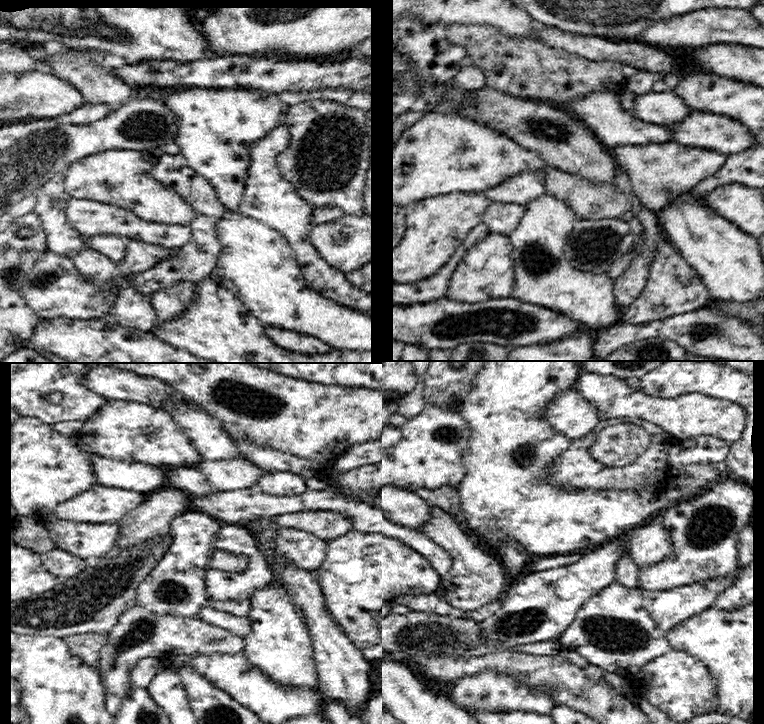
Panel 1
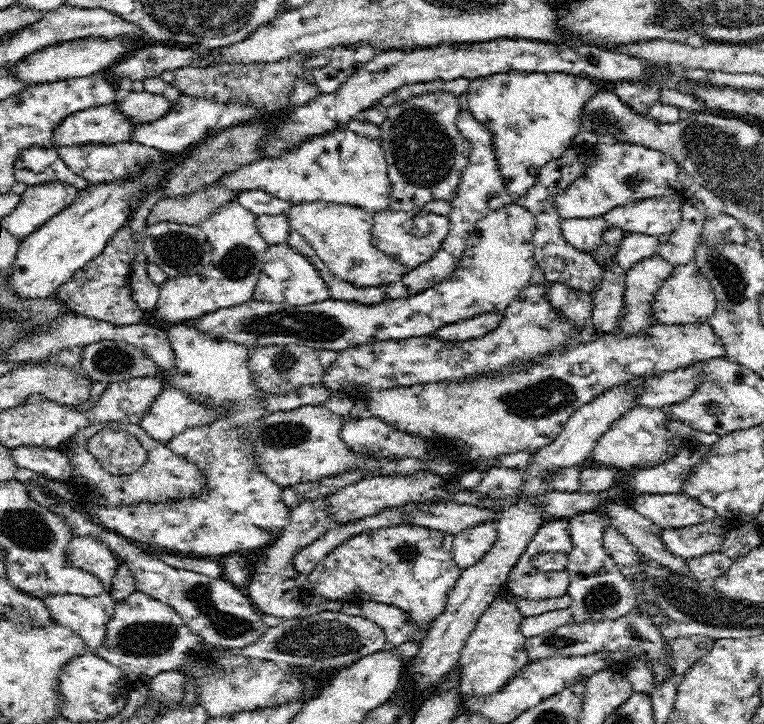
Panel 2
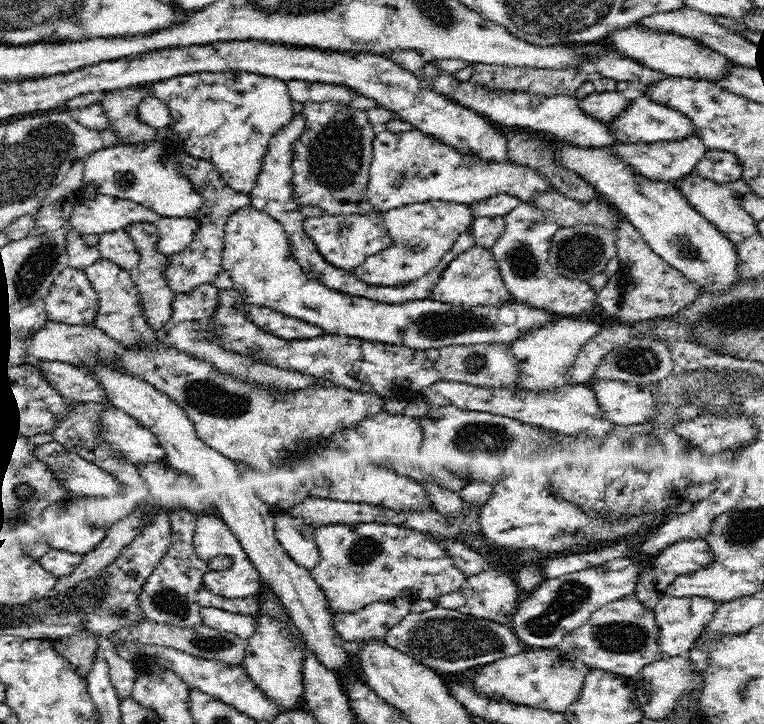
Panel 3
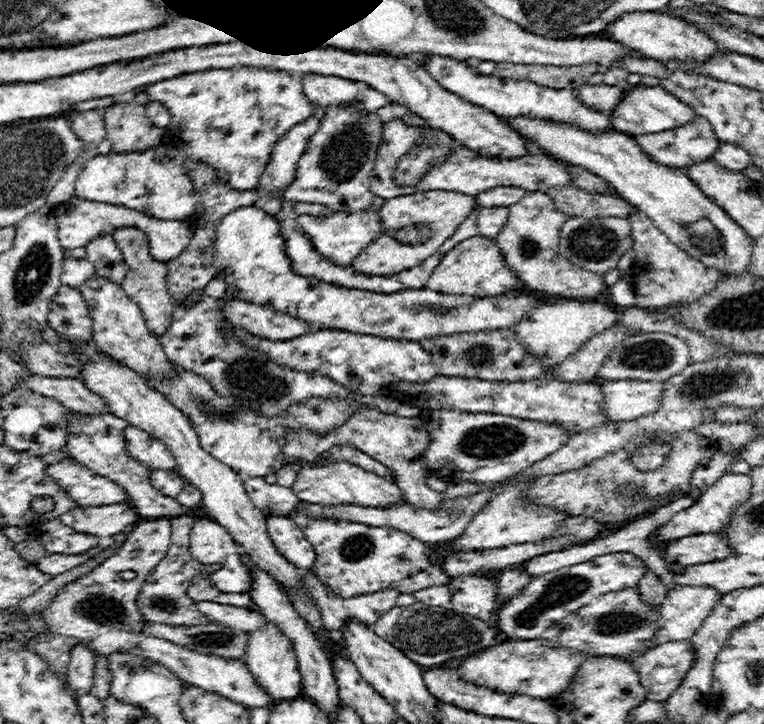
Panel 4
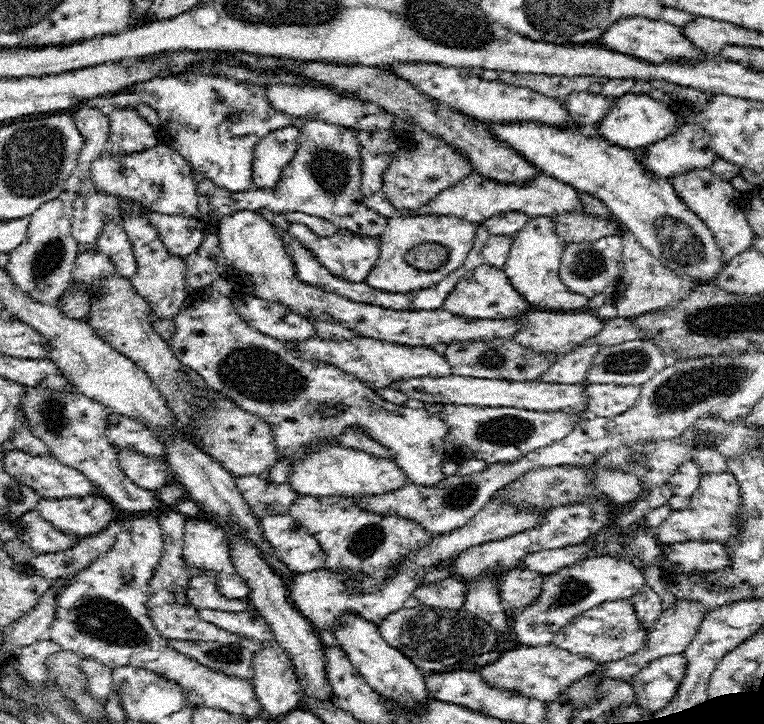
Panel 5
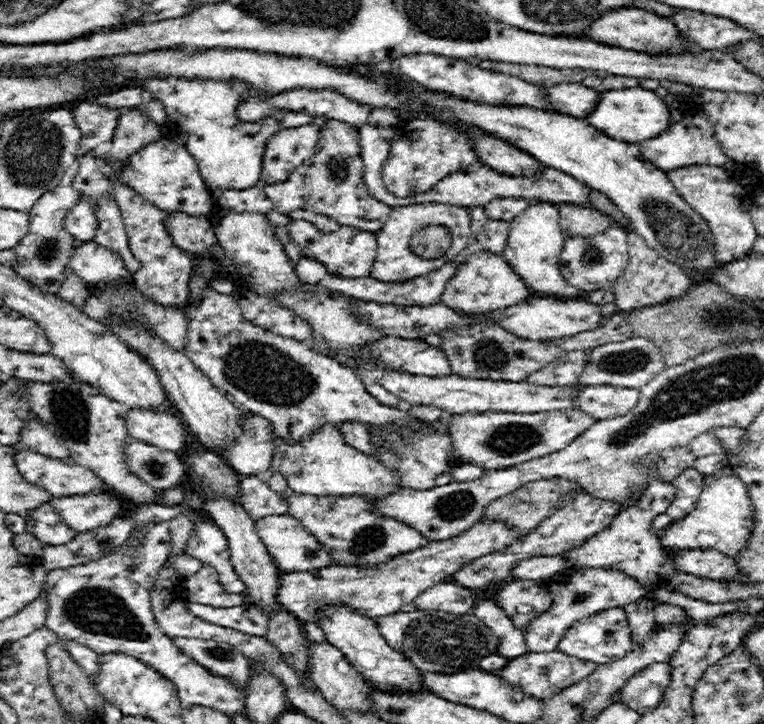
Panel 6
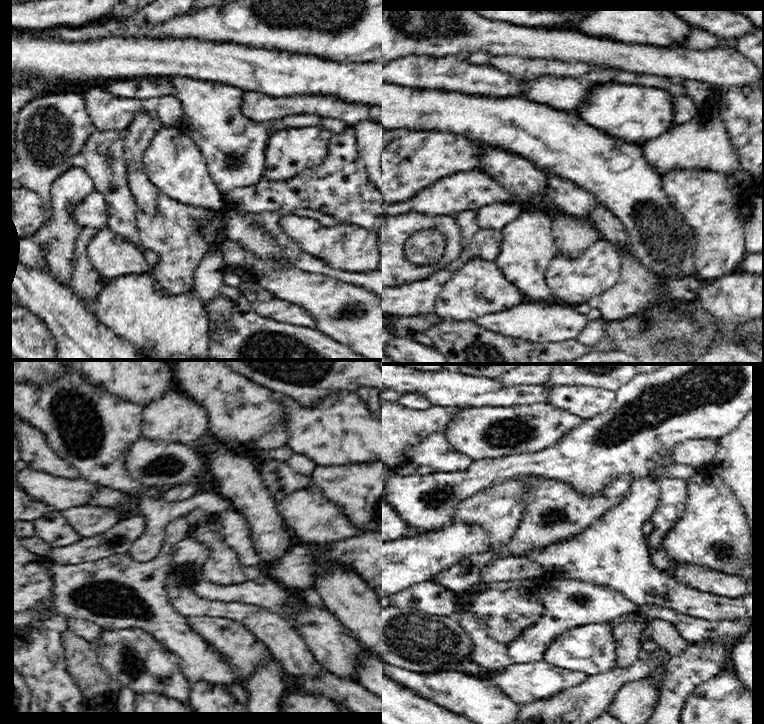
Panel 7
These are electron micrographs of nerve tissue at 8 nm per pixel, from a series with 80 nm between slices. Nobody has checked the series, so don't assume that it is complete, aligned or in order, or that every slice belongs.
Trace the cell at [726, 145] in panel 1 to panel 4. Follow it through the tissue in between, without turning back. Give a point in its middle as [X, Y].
[649, 110]

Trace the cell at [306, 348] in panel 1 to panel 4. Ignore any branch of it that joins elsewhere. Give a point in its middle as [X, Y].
[262, 321]

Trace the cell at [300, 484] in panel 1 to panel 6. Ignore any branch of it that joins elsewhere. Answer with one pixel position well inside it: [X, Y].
[261, 500]

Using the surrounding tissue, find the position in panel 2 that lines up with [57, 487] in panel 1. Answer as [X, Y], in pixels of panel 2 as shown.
[713, 495]

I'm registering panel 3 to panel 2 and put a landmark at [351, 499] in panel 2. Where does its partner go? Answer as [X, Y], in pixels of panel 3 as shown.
[418, 498]

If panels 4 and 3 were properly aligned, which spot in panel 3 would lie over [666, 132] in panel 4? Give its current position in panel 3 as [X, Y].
[656, 142]

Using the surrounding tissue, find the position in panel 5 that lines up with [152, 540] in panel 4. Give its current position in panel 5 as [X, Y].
[141, 541]

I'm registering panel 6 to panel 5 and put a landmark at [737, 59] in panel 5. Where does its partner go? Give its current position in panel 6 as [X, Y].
[739, 57]

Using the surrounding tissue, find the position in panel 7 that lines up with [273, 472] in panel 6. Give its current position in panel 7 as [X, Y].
[297, 447]

